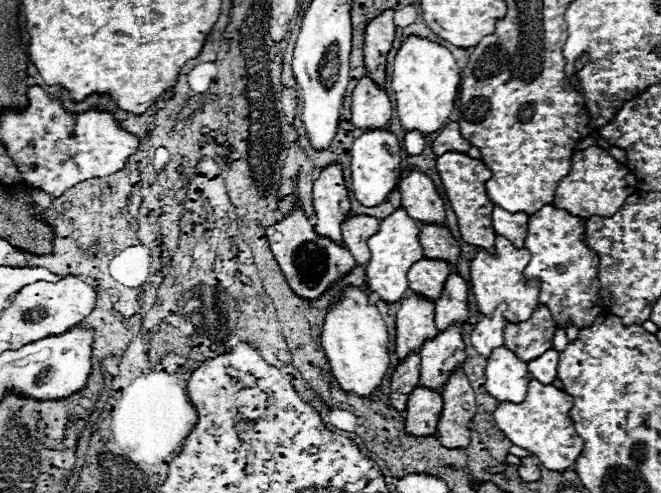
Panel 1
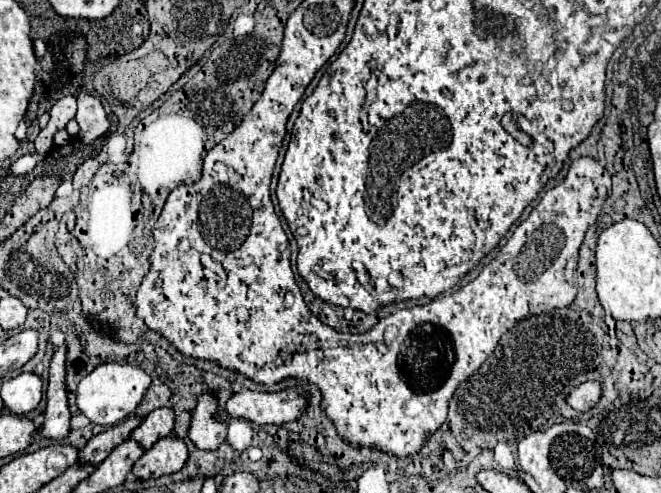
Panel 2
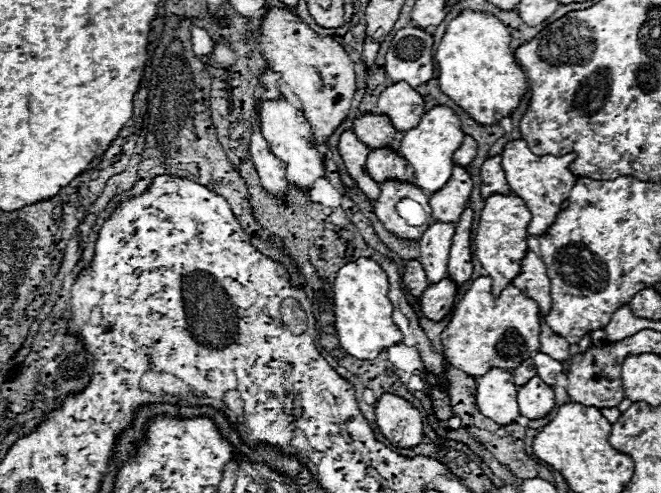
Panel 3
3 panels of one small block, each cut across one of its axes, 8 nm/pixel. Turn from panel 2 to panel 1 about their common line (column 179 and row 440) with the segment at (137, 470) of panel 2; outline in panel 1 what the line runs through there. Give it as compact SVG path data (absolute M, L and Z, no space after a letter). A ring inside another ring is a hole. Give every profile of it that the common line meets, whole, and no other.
M458 370L442 390L442 416L438 424L438 440L446 448L470 446L470 422L476 414L476 402L464 370Z

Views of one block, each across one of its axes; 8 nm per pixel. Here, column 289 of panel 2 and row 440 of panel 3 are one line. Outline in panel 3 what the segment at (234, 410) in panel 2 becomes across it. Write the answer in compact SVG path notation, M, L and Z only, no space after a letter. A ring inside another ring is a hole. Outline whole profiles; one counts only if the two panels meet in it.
M382 394L376 402L376 422L380 432L398 448L414 448L424 440L420 412L400 396Z

